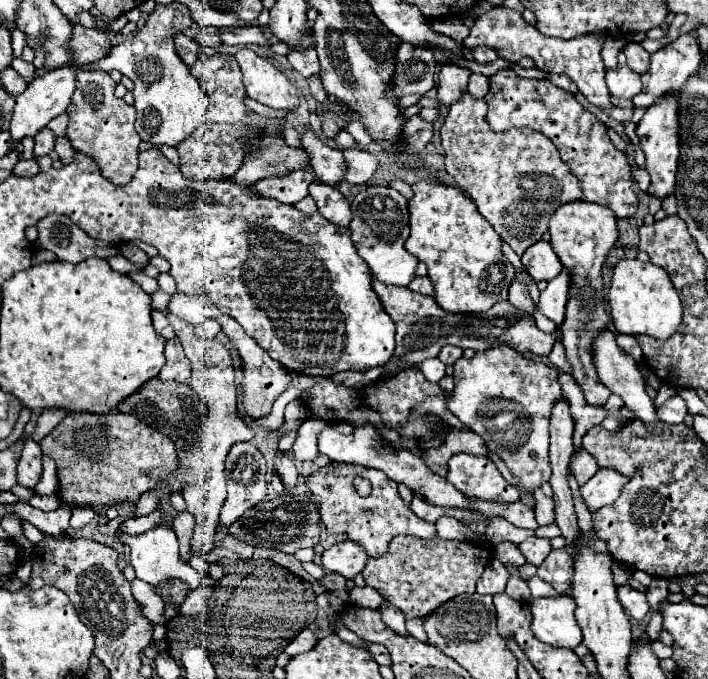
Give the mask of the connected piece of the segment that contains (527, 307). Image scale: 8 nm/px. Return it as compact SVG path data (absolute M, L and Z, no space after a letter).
M514 277L512 285L510 285L508 301L510 301L514 307L522 309L522 311L528 311L528 313L534 311L534 307L532 307L532 299L530 299L530 291L528 291L528 287L526 287L524 283L518 281L518 277Z

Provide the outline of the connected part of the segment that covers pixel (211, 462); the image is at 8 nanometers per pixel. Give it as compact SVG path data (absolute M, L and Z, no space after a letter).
M170 317L168 321L174 327L176 337L182 341L186 357L192 361L190 385L194 387L194 391L200 395L200 399L208 407L208 417L206 417L206 425L204 425L204 433L202 433L204 449L202 449L198 465L196 465L198 473L202 475L202 483L200 485L188 485L188 487L184 487L184 493L182 493L184 501L186 501L186 509L196 519L194 533L190 539L190 557L196 557L196 555L204 555L212 549L214 529L218 525L218 515L220 515L220 509L222 509L224 499L226 499L224 461L226 461L228 449L238 441L250 441L254 437L254 431L248 423L242 421L238 407L236 407L236 375L234 375L230 349L220 341L198 339L194 333L194 325L190 325L182 319Z

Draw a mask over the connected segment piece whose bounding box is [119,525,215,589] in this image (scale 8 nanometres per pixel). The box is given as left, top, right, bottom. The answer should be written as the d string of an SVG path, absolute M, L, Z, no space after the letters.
M158 525L158 527L154 527L154 529L138 535L122 534L119 536L119 539L124 545L130 547L130 565L134 567L136 577L142 581L146 581L146 583L150 583L150 585L160 585L160 581L166 581L168 577L180 577L192 589L202 586L202 582L203 586L210 586L215 583L214 579L208 577L208 581L204 585L204 577L196 573L194 567L186 565L180 559L180 549L178 549L176 533L168 525Z

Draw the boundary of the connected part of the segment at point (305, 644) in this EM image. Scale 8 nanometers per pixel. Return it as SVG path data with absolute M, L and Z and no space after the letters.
M304 629L302 633L298 633L298 637L296 639L292 639L288 645L286 645L286 653L288 655L298 655L298 653L306 653L306 651L310 651L310 649L314 649L316 647L316 643L318 643L318 639L316 639L316 635L310 631L310 629Z

